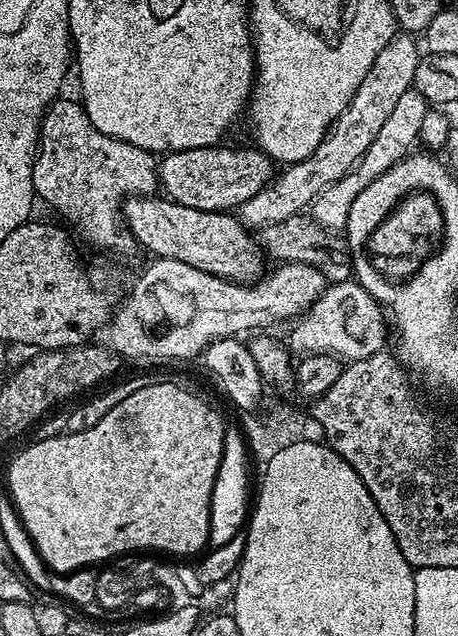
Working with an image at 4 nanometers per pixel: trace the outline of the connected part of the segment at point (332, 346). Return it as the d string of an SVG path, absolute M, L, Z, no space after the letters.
M350 278L345 281L330 283L326 287L325 293L306 310L304 316L292 325L292 327L294 326L293 333L290 334L289 340L287 339L287 344L297 354L330 352L332 356L336 356L342 362L362 360L386 347L385 322L387 326L386 313L377 303L377 300L356 279Z

